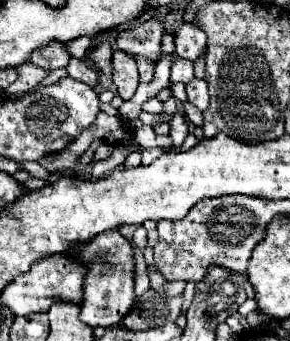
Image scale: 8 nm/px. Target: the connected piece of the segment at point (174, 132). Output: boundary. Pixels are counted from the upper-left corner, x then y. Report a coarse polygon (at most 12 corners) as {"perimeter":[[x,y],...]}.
{"perimeter":[[179,111],[169,119],[171,147],[163,153],[177,153],[189,135],[187,117]]}

